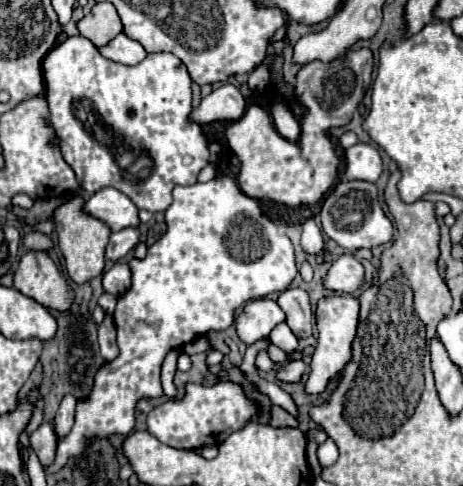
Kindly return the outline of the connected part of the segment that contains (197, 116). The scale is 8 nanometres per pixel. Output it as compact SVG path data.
M221 85L201 99L189 119L197 125L207 125L213 121L237 121L245 113L245 99L241 91L233 85Z

